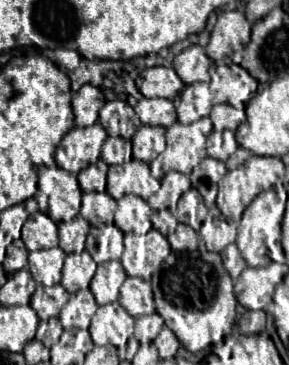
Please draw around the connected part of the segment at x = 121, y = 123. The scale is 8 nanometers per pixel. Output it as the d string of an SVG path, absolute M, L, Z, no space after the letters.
M122 100L106 102L100 110L100 124L108 132L108 136L120 136L120 138L132 138L134 132L142 126L136 118L132 106Z

